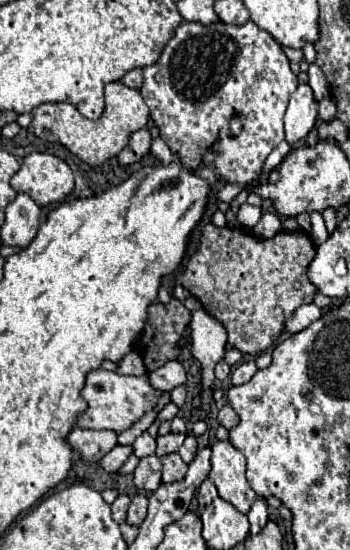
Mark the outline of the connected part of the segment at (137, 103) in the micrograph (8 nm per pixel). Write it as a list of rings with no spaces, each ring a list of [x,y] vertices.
[[[114,81],[106,85],[106,107],[104,107],[102,117],[96,121],[84,119],[84,115],[80,115],[78,109],[70,103],[44,103],[32,111],[32,117],[34,117],[32,129],[36,137],[50,141],[50,143],[64,145],[80,161],[86,161],[90,165],[102,165],[104,161],[116,157],[128,145],[128,137],[134,131],[146,127],[148,107],[140,91],[130,89],[122,85],[120,81]]]

